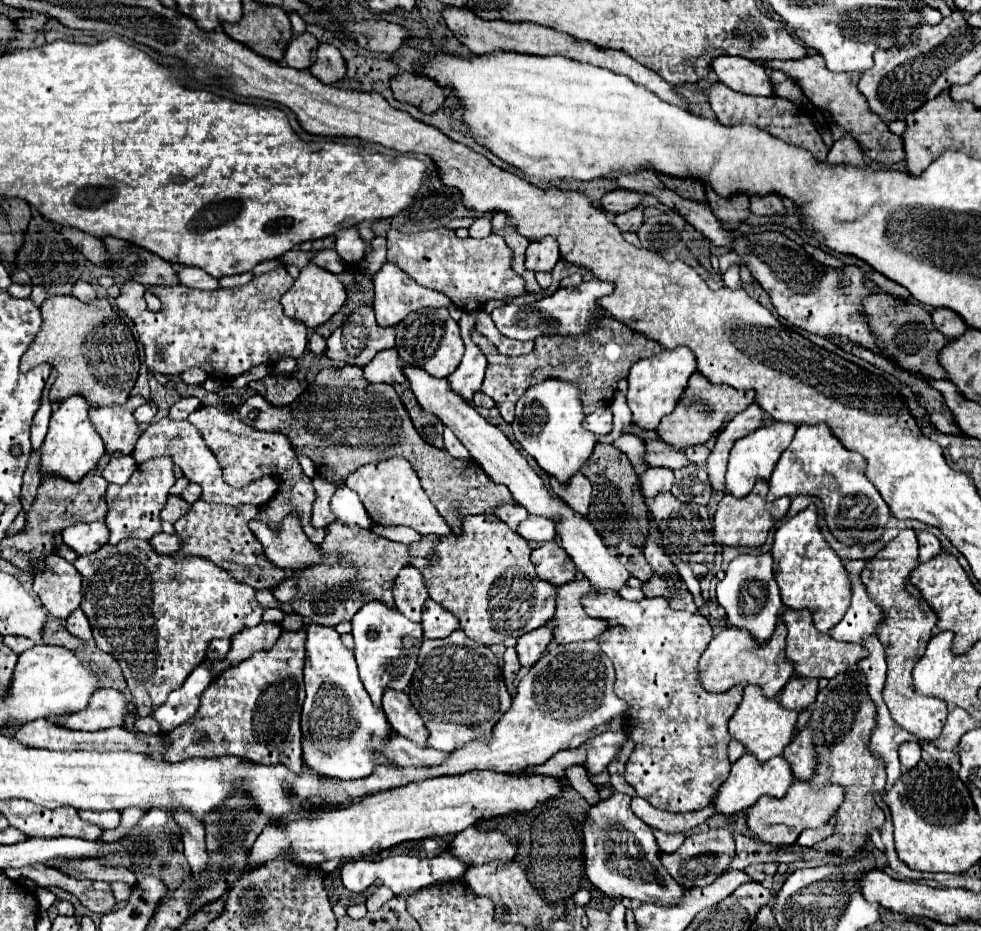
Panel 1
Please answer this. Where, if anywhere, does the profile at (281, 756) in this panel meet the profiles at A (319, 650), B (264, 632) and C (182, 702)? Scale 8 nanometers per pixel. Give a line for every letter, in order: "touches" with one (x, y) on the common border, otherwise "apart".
A: touches (304, 696)
B: touches (252, 654)
C: touches (198, 708)

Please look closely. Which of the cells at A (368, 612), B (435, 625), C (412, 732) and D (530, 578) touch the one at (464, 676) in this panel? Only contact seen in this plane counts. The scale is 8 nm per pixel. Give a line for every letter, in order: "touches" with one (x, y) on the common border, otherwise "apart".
A: touches (416, 662)
B: touches (442, 638)
C: touches (419, 716)
D: touches (473, 638)

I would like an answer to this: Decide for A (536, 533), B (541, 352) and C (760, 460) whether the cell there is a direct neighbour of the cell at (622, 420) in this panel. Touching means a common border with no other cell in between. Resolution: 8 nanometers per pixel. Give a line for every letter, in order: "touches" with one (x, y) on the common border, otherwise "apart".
A: apart
B: touches (612, 399)
C: apart

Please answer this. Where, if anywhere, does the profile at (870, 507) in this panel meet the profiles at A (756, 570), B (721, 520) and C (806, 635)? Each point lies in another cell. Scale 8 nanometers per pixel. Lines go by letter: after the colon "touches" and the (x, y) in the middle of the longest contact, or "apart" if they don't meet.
A: apart
B: touches (777, 497)
C: apart

